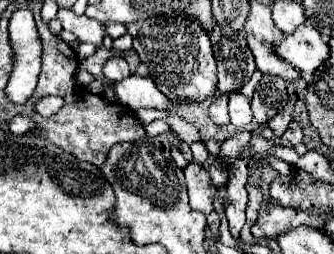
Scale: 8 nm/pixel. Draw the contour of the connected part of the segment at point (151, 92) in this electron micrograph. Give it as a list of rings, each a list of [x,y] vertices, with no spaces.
[[[129,75],[127,79],[113,85],[119,101],[127,105],[131,111],[137,111],[141,107],[153,107],[153,109],[173,109],[173,103],[163,95],[151,77],[135,77]]]

